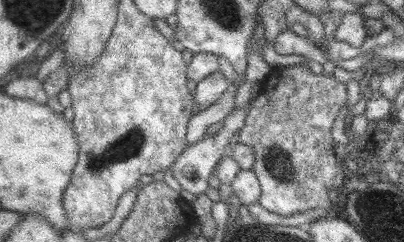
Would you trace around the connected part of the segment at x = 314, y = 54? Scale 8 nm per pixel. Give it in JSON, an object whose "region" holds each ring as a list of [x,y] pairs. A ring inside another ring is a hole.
{"region":[[[290,29],[279,33],[274,38],[272,46],[280,55],[300,55],[300,57],[316,61],[316,63],[325,63],[328,61],[324,52],[312,44],[310,39],[300,37]]]}

